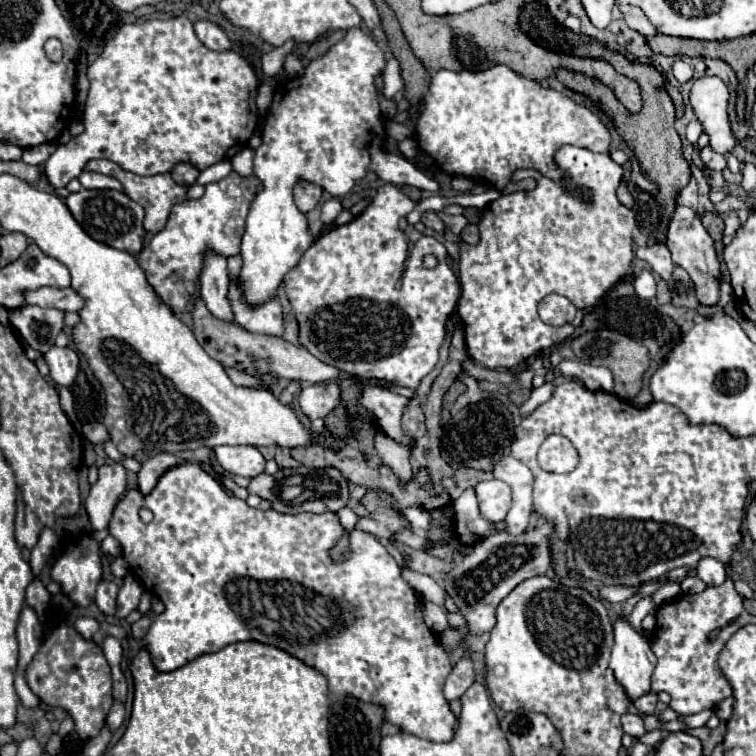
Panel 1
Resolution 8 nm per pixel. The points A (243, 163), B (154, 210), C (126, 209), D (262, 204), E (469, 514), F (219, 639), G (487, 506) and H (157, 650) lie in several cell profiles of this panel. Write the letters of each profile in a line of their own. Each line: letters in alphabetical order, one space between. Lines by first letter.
A
B
C
D
E
F H
G

